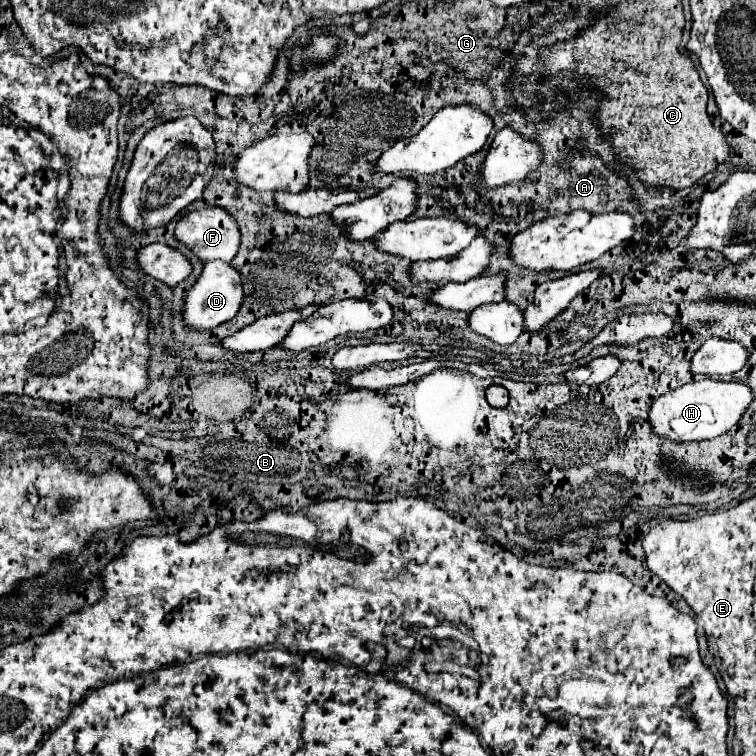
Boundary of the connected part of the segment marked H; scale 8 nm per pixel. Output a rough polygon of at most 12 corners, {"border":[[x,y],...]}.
{"border":[[704,378],[656,398],[662,440],[700,442],[740,420],[752,390]]}

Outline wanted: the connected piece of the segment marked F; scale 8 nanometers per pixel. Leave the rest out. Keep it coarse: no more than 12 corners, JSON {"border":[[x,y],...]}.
{"border":[[222,208],[178,220],[174,238],[204,264],[230,262],[238,224]]}

